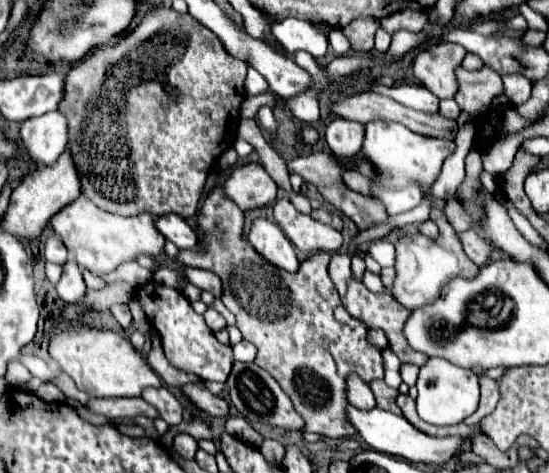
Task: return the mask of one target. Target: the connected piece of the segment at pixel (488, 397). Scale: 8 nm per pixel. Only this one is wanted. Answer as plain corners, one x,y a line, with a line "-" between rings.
486,382
485,386
487,389
481,390
478,409
464,420
464,423
469,426
478,424
486,415
493,412
500,399
500,391
496,382

